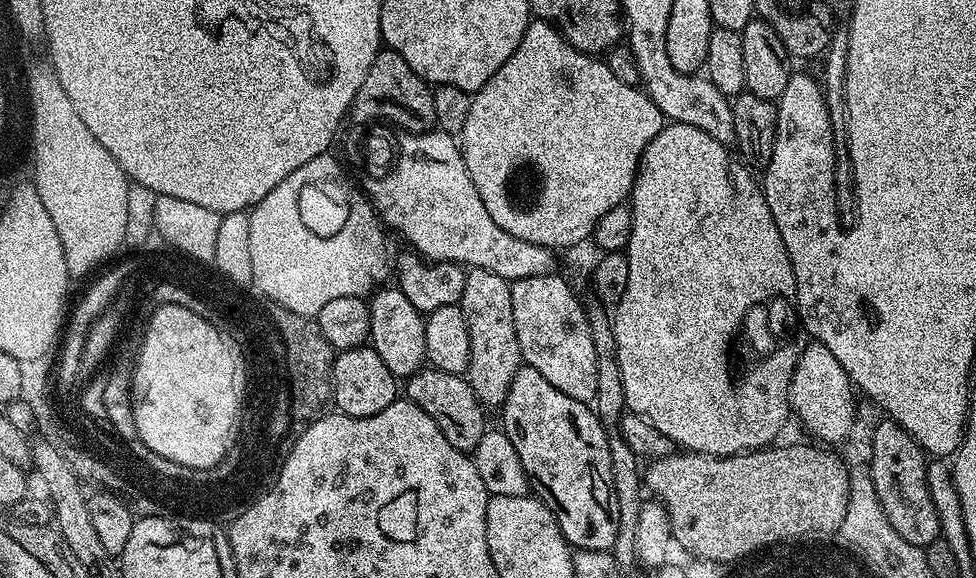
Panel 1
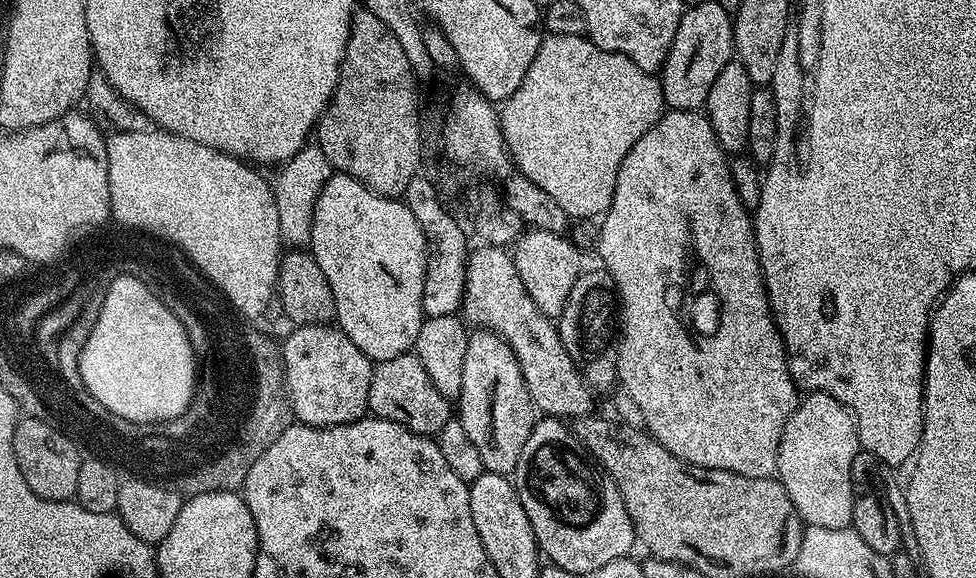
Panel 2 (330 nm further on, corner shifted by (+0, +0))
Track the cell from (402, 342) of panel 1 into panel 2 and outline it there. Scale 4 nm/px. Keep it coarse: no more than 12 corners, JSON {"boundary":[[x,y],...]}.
{"boundary":[[333,174],[312,256],[373,362],[416,347],[428,241],[403,199]]}

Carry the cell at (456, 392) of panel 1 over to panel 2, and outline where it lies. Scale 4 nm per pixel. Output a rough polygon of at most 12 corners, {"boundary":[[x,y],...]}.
{"boundary":[[415,354],[373,367],[368,411],[435,437],[453,405]]}

